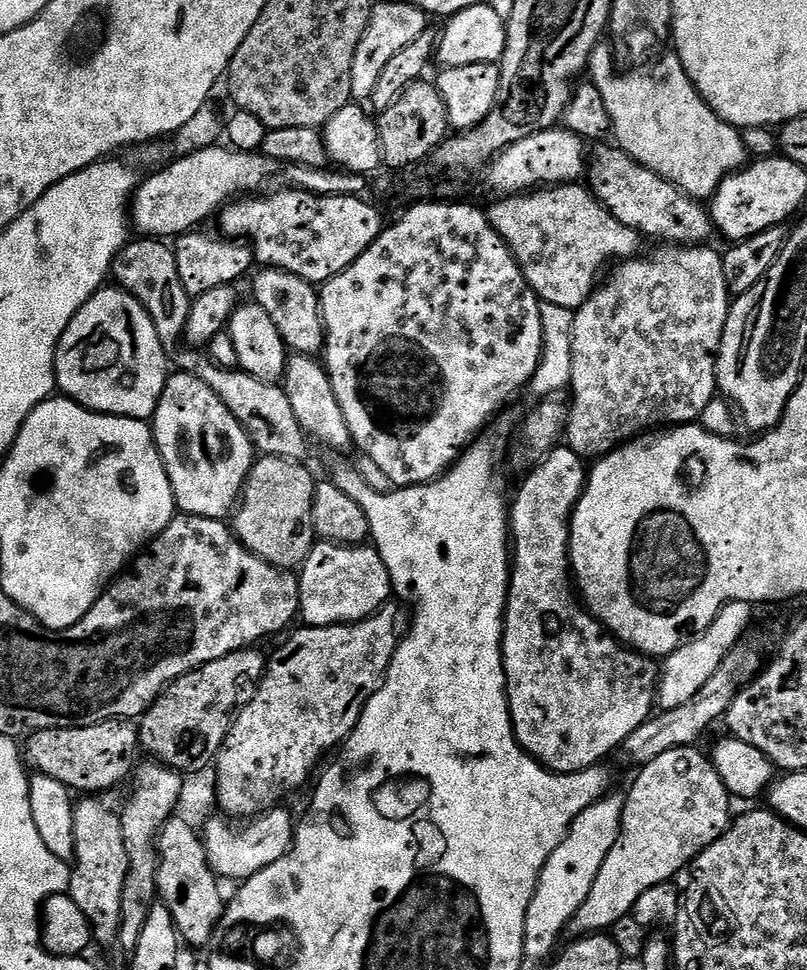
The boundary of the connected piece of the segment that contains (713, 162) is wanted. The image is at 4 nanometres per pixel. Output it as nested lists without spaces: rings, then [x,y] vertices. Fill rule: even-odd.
[[[607,43],[597,44],[592,51],[592,57],[588,59],[586,69],[591,83],[598,86],[598,94],[608,111],[608,117],[612,123],[611,135],[616,136],[615,143],[630,158],[637,160],[646,170],[654,170],[666,182],[678,186],[687,196],[701,202],[711,201],[716,195],[718,186],[732,172],[738,172],[749,163],[750,155],[743,144],[741,129],[732,127],[714,110],[708,108],[708,103],[701,98],[694,82],[686,74],[680,57],[675,54],[661,55],[660,68],[652,68],[643,76],[640,70],[632,70],[628,77],[619,76],[614,66],[614,52]]]

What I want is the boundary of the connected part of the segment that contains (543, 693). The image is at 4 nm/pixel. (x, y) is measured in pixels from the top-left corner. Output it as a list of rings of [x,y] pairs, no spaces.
[[[557,446],[546,453],[544,459],[531,469],[532,472],[520,484],[520,489],[510,500],[508,513],[508,530],[510,533],[510,559],[512,562],[512,577],[508,583],[508,601],[504,610],[504,640],[500,643],[500,649],[504,655],[504,677],[506,678],[508,693],[508,712],[512,716],[512,729],[516,740],[529,756],[543,764],[550,772],[563,774],[565,772],[581,772],[583,768],[595,768],[601,763],[603,756],[608,756],[612,751],[619,749],[624,739],[638,726],[642,726],[653,715],[656,689],[658,687],[658,664],[651,656],[636,651],[620,643],[582,603],[577,589],[574,587],[574,577],[570,571],[568,562],[568,530],[570,517],[580,501],[580,495],[584,492],[584,486],[588,483],[589,469],[583,456],[574,454],[574,450],[567,446]]]

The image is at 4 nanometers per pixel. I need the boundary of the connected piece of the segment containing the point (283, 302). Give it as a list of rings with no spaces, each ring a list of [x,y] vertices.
[[[261,267],[259,271],[260,273],[256,277],[254,277],[255,275],[251,277],[251,280],[253,279],[251,299],[258,306],[262,306],[262,310],[266,310],[266,314],[270,314],[270,322],[274,322],[274,326],[278,326],[278,334],[282,334],[285,345],[293,353],[319,357],[324,351],[324,316],[320,312],[320,294],[317,285],[306,282],[289,272],[284,272],[280,268]]]

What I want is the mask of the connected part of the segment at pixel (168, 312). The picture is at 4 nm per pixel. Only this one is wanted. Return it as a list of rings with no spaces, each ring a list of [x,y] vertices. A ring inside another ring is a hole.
[[[160,238],[133,239],[124,245],[116,261],[112,263],[111,275],[114,280],[116,276],[115,283],[119,287],[130,293],[147,310],[158,330],[158,338],[164,344],[164,351],[172,354],[182,344],[192,300],[186,286],[182,286],[182,278],[178,278],[176,253],[169,245],[167,248],[164,244],[167,243]]]

